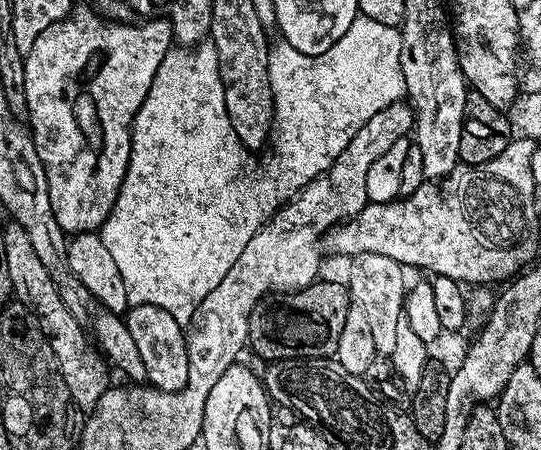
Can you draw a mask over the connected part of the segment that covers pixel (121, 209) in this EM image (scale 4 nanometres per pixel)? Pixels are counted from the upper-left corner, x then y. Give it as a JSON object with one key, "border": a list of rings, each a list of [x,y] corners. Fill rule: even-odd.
{"border":[[[357,23],[352,28],[349,36],[342,39],[341,51],[335,58],[318,60],[306,59],[295,46],[291,46],[283,38],[278,39],[269,49],[269,81],[273,91],[273,130],[271,133],[271,148],[273,144],[273,156],[266,158],[262,164],[253,164],[250,149],[245,148],[239,142],[239,138],[234,136],[233,127],[229,121],[229,115],[225,109],[225,87],[221,84],[221,67],[219,58],[211,54],[208,43],[201,42],[192,50],[186,50],[181,46],[170,48],[169,53],[159,62],[159,70],[155,70],[155,82],[151,82],[151,90],[147,90],[147,98],[143,98],[143,106],[133,119],[133,141],[131,142],[131,154],[129,155],[129,165],[127,174],[123,178],[123,186],[119,190],[119,198],[115,198],[115,206],[111,214],[106,218],[105,223],[99,229],[99,235],[103,246],[107,246],[107,254],[111,254],[112,261],[119,268],[119,274],[123,274],[123,286],[127,286],[127,298],[130,305],[150,304],[165,310],[175,318],[175,322],[182,326],[188,325],[193,319],[195,310],[219,282],[223,282],[223,277],[227,275],[227,270],[235,266],[239,254],[247,247],[247,242],[260,230],[262,226],[277,212],[278,208],[283,207],[287,200],[293,199],[302,188],[306,188],[318,174],[325,172],[343,154],[347,142],[355,138],[359,126],[367,122],[367,118],[375,118],[379,110],[387,106],[398,103],[406,95],[403,70],[400,68],[401,33],[397,28],[383,26],[379,32],[369,32],[367,28],[361,30],[361,23]],[[373,34],[381,34],[381,40],[373,40]]]}

